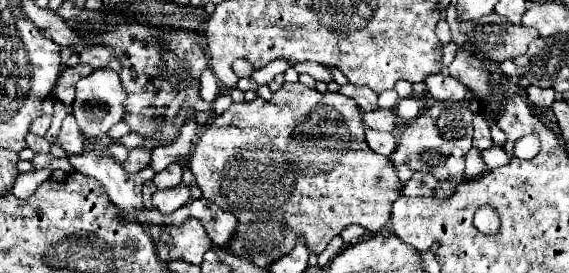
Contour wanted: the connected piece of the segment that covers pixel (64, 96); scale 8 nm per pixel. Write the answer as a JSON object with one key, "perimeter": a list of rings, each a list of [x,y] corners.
{"perimeter":[[[73,66],[73,68],[65,68],[63,72],[61,72],[61,76],[59,76],[59,80],[57,80],[57,86],[55,86],[55,90],[53,90],[53,98],[55,100],[59,100],[59,102],[63,102],[65,106],[69,106],[69,104],[73,104],[73,100],[75,100],[75,84],[77,84],[77,80],[79,78],[83,78],[83,76],[87,76],[89,72],[93,72],[93,68],[89,68],[89,66]]]}

